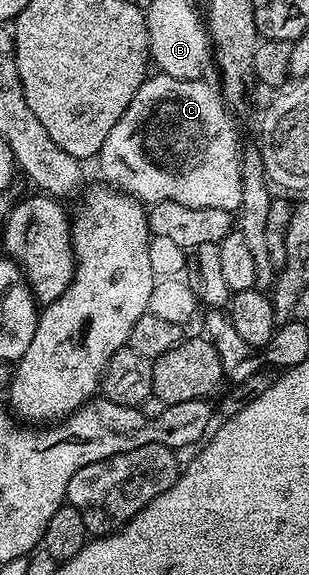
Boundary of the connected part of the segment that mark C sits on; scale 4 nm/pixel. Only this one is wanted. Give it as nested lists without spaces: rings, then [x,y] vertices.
[[[161,72],[142,82],[122,119],[118,119],[110,135],[106,135],[106,143],[102,143],[98,154],[100,173],[105,177],[101,178],[111,188],[136,198],[148,207],[160,201],[173,201],[183,203],[185,207],[218,207],[218,211],[231,214],[239,210],[244,186],[240,174],[242,144],[228,118],[229,106],[225,98],[218,92],[217,86],[215,89],[206,82],[204,79],[183,81]]]

